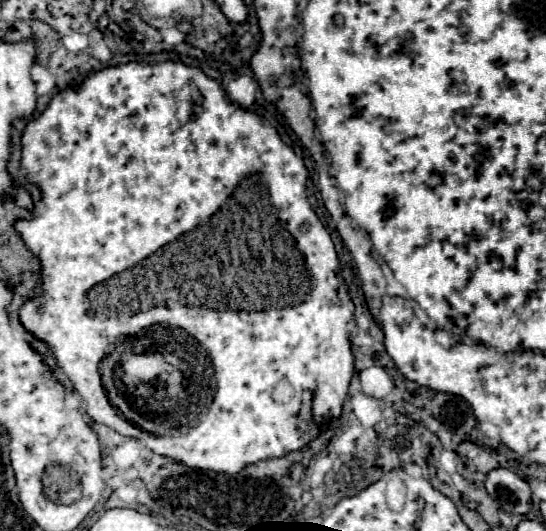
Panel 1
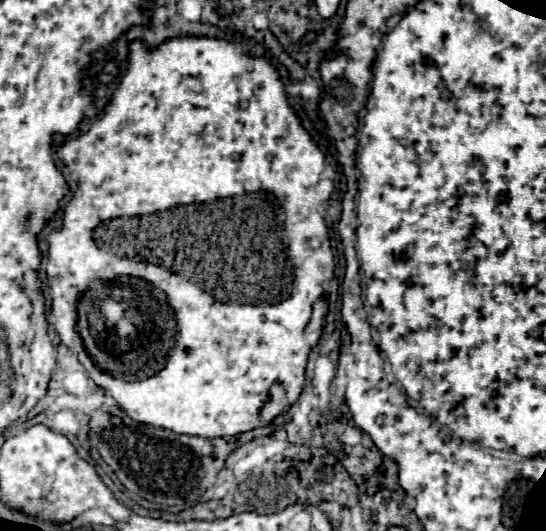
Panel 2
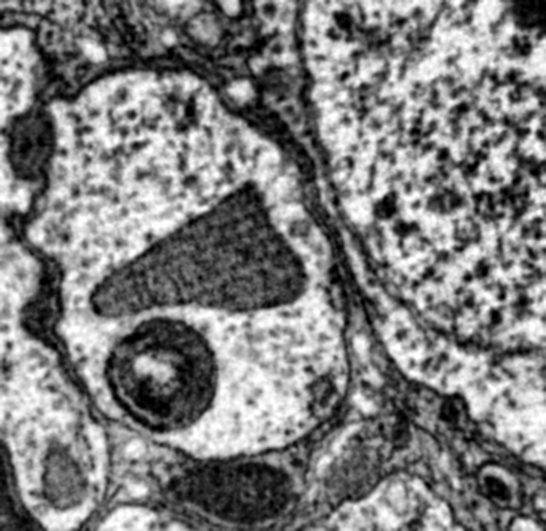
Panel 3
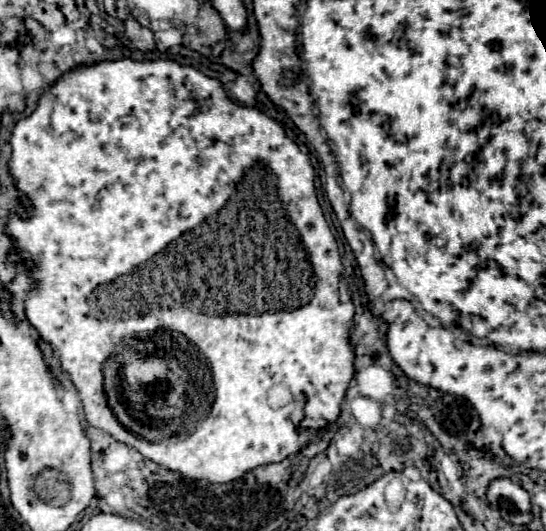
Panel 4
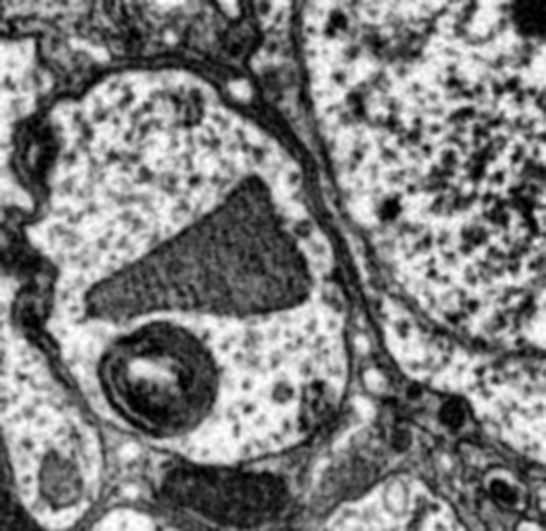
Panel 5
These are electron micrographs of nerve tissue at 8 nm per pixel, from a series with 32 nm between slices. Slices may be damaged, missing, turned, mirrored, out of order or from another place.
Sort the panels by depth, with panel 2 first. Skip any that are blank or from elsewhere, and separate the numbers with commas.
2, 3, 5, 1, 4

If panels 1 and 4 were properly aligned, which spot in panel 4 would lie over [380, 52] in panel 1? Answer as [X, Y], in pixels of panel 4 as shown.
[377, 43]

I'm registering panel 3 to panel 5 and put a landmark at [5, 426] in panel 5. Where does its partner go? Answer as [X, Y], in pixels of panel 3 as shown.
[11, 429]

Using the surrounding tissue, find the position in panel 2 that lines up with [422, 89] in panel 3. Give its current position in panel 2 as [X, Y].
[475, 160]

